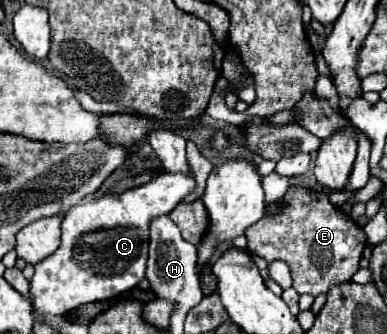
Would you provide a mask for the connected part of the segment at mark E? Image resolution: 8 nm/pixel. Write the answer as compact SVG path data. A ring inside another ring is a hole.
M300 185L288 187L278 213L266 213L254 227L248 227L246 239L248 251L256 257L268 263L276 259L286 261L294 279L292 287L312 297L326 293L332 285L350 281L366 247L366 233L340 207L330 203L328 193L316 193Z

